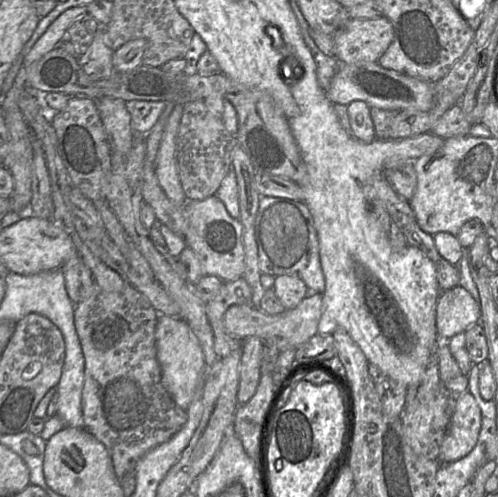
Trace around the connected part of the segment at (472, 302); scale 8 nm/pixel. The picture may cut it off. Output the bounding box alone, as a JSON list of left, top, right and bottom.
[436,285,480,340]

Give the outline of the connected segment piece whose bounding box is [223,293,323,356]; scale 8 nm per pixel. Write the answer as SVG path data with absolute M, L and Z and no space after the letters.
M310 293L295 308L278 315L268 315L261 311L259 307L253 305L232 305L224 314L224 326L226 332L239 341L243 341L250 336L261 338L266 346L265 356L277 356L281 351L297 349L318 333L322 306L323 295L319 293Z

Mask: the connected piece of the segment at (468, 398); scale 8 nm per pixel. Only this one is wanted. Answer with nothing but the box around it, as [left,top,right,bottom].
[438,391,481,462]

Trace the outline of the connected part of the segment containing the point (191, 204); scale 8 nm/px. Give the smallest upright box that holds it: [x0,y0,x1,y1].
[183,195,245,282]

